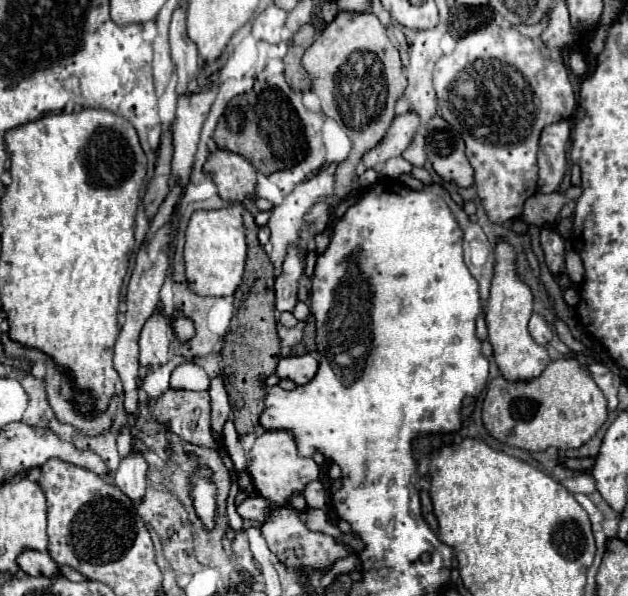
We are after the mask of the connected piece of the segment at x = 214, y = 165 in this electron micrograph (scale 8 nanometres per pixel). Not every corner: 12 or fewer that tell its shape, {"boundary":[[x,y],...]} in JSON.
{"boundary":[[216,148],[204,172],[224,202],[254,196],[256,170]]}

